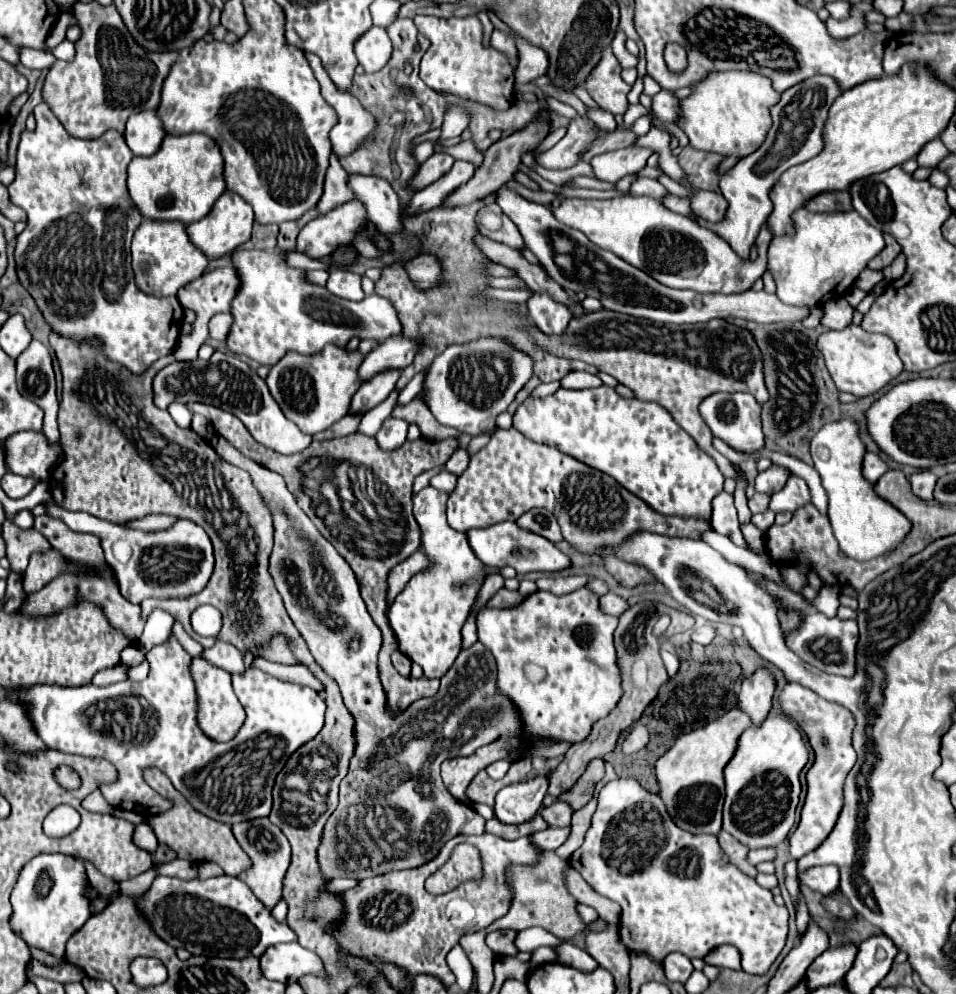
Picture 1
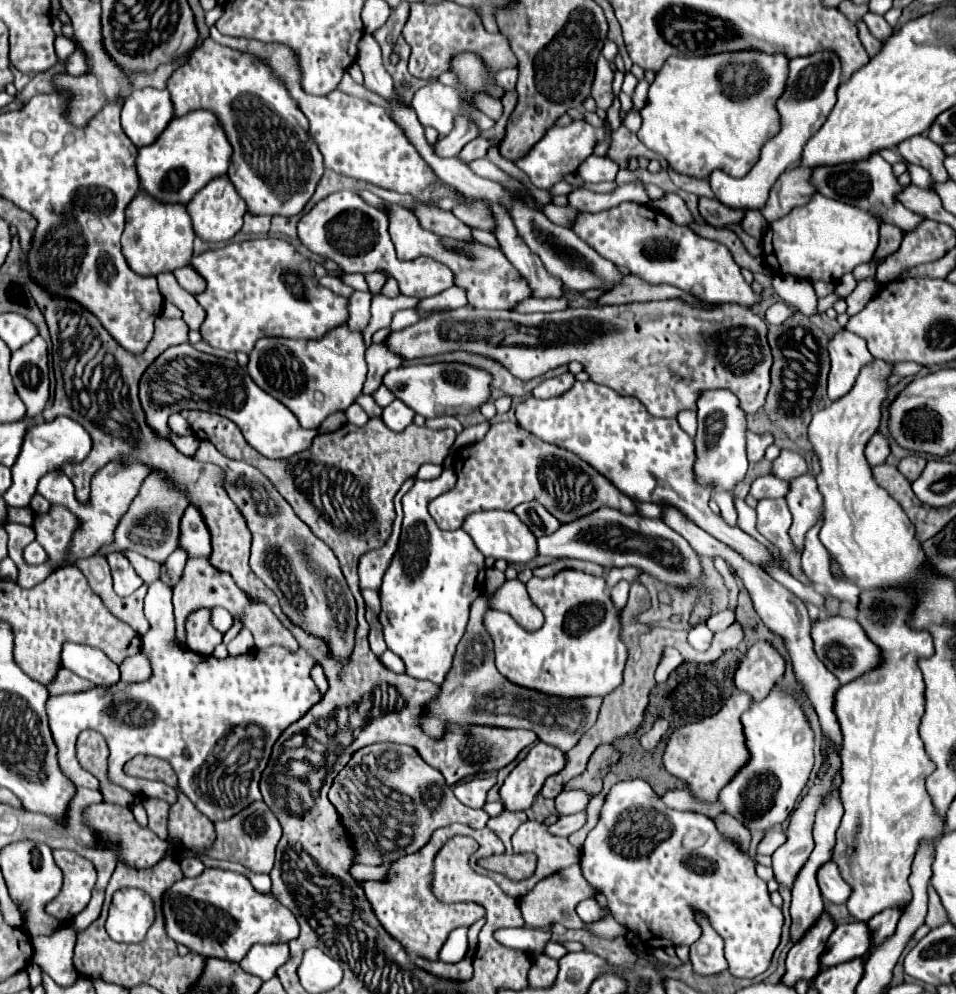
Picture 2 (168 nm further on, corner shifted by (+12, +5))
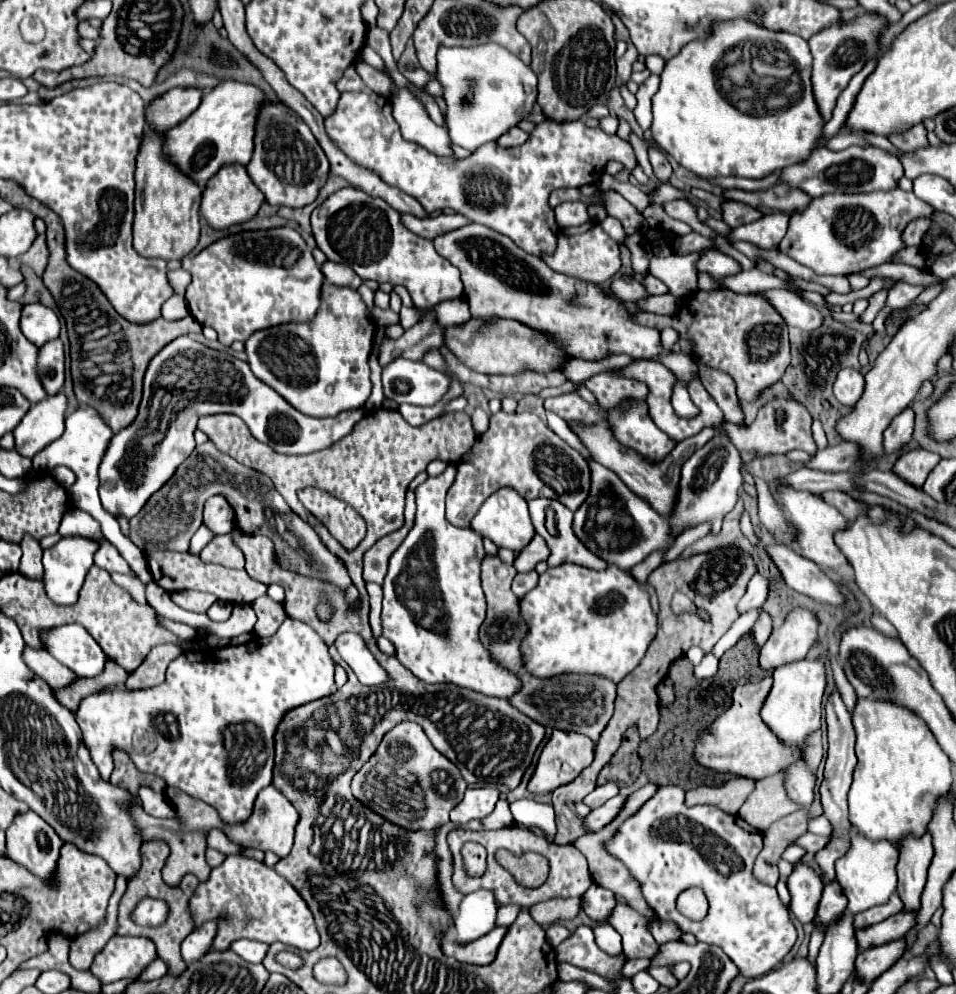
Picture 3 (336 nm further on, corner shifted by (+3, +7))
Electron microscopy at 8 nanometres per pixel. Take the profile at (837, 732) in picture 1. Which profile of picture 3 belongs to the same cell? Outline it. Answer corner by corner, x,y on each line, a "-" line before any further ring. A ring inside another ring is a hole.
803,861
795,865
793,875
787,881
789,893
791,893
791,903
789,909
795,915
799,923
811,923
817,913
817,903
821,901
821,891
823,891
823,881
811,871

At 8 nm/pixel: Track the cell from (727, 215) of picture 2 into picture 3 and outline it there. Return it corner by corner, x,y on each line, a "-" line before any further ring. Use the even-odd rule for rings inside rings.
725,201
723,203
723,221
735,229
739,225
745,225
745,223
753,223
757,219
761,219
763,213
745,205
745,203
737,203
737,201

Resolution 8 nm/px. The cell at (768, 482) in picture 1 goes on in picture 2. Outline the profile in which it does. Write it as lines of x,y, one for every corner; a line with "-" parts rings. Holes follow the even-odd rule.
782,449
778,459
772,463
772,475
780,477
784,481
792,481
798,475
806,473
806,461
800,453
796,451
786,451

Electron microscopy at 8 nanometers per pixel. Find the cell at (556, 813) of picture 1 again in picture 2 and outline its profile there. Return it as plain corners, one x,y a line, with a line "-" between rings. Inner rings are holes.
564,791
554,799
554,805
558,815
570,815
570,813
584,811
588,799
590,797
584,791

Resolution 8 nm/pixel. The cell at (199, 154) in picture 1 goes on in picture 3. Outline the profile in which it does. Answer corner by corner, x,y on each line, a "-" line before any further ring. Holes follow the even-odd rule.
223,81
203,95
203,101
193,115
181,121
177,127
167,131
165,155
201,187
213,177
221,163
243,163
247,165
253,155
253,135
257,115
267,101
265,93
251,83
241,81

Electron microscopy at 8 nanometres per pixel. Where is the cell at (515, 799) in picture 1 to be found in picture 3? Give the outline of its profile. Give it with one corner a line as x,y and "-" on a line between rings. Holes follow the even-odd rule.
553,729
553,735
545,743
545,749
541,751
537,769
535,769
527,789
531,793
551,793
557,787
561,787
565,783
571,783
585,767
589,767
589,763
593,761
593,755
595,755
595,743
587,735

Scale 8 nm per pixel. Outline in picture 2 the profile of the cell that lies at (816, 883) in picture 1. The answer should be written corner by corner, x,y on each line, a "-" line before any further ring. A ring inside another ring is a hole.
828,861
828,865
822,865
820,873
816,873
816,881
820,885
820,893
824,899
832,903
846,903
850,895
850,887
840,877
836,863

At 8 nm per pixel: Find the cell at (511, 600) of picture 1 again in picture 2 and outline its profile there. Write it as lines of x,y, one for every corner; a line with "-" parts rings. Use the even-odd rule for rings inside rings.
518,579
504,581
500,589
496,589
490,595
488,601
490,601
490,609
498,609
498,611
512,615
514,621
528,631
536,631
544,623
544,615
530,601
524,583
520,583

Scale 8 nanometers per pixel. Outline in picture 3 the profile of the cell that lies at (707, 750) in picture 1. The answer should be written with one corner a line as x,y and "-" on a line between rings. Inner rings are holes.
765,677
759,683
745,683
733,689
731,707
721,717
717,717
715,723
709,727
709,731
701,735
701,739
697,741
695,759
701,765
721,773
735,773
757,781
767,775
775,775
777,771
785,769
789,763
795,763
801,757
801,751
797,747
789,747
781,743
781,739
773,735
773,731
765,725
765,721
759,715
771,691
771,685
773,679

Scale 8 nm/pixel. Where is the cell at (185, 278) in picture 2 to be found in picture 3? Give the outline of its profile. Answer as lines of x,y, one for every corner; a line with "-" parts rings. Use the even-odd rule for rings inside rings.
175,269
175,271
167,271
167,279
169,279
169,285
173,287
173,291
177,295
183,295
185,293
185,287
191,283
191,275
183,269

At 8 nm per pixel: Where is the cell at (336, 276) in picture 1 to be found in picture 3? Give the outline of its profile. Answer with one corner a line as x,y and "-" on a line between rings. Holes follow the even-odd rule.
325,261
321,265
321,273
325,275
325,281
333,283
333,285
347,285
347,287
357,289
363,283
361,277
349,265
341,265
341,263
333,263
333,261

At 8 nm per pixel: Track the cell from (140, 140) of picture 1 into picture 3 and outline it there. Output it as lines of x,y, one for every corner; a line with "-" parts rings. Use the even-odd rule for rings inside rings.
197,87
171,89
149,105
145,119
153,129
157,127
157,131
167,131
189,117
199,107
201,97
203,89

